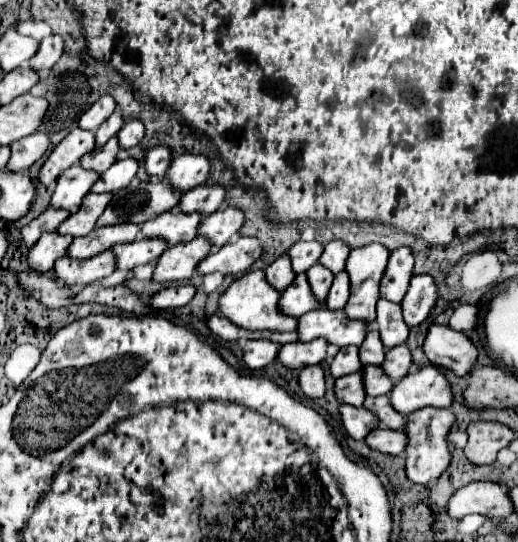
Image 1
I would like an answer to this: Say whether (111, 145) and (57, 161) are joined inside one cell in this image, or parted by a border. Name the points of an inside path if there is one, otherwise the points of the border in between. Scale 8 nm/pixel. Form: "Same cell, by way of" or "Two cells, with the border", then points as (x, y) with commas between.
Two cells, with the border (78, 164), (78, 162), (81, 160), (81, 157), (84, 157), (87, 153), (92, 153), (93, 149), (96, 147)

